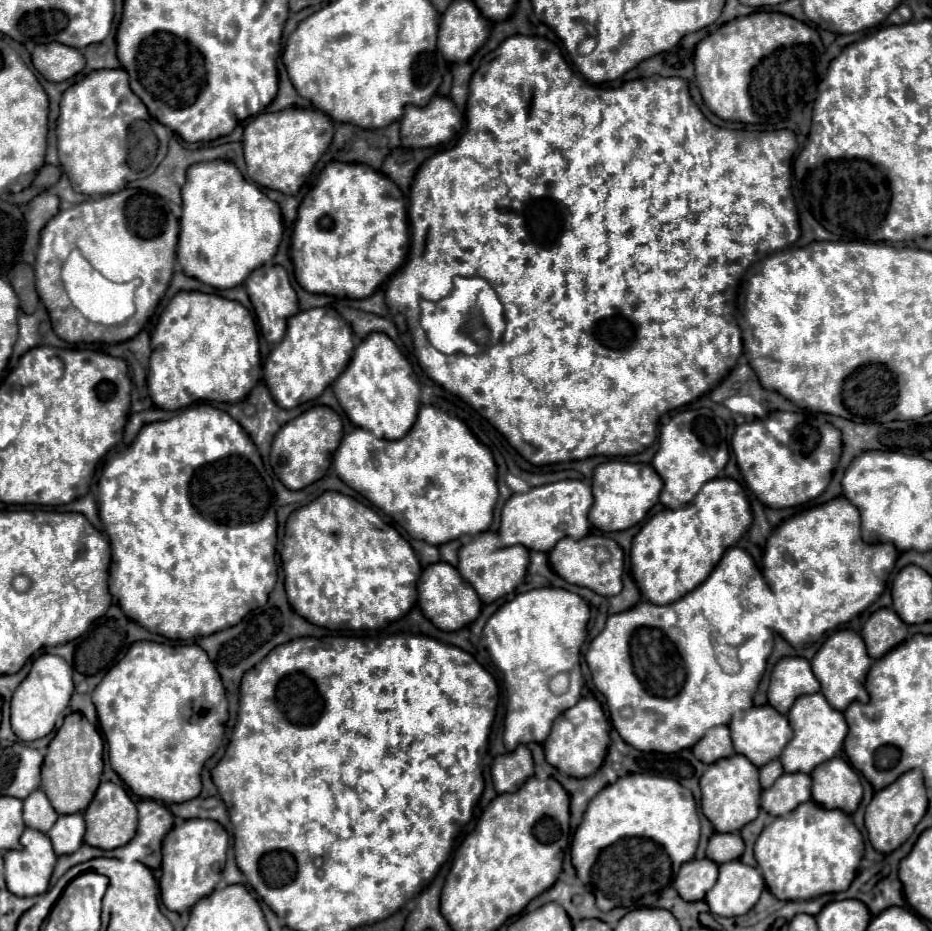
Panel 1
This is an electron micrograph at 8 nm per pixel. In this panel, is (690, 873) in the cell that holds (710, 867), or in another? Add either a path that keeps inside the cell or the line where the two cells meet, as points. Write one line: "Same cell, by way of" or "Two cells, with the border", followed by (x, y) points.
Same cell, by way of (698, 864)

